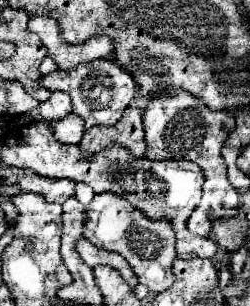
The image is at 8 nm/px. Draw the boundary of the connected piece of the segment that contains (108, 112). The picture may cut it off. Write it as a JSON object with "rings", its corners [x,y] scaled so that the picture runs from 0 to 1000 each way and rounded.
{"rings":[[[388,193],[348,212],[316,212],[284,232],[220,232],[156,258],[196,297],[260,297],[292,330],[292,363],[340,389],[340,415],[372,408],[460,408],[484,369],[516,350],[524,324],[540,317],[540,265],[524,239],[468,212],[452,193]]]}

